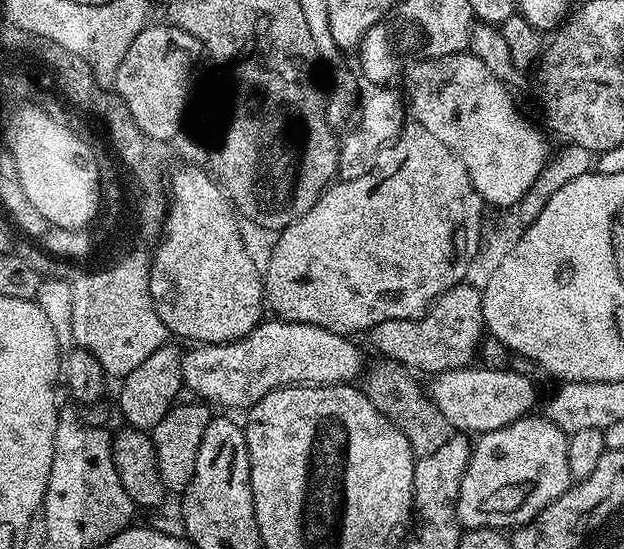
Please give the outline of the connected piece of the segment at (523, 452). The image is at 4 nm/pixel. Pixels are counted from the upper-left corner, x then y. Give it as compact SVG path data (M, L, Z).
M543 416L519 418L506 428L479 435L458 492L456 507L461 527L504 532L534 521L573 485L568 440L569 435L558 424Z

